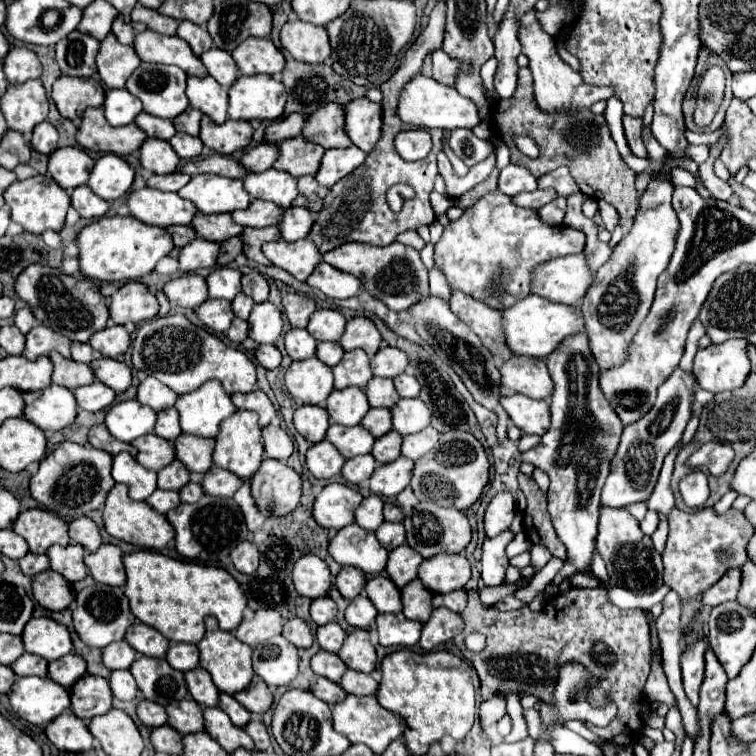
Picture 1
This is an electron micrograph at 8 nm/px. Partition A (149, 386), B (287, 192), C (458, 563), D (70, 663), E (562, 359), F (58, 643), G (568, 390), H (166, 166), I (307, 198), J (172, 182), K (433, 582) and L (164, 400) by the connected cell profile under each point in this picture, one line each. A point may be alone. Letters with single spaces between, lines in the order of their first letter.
A L
B
C K
D
E G
F
H
I
J

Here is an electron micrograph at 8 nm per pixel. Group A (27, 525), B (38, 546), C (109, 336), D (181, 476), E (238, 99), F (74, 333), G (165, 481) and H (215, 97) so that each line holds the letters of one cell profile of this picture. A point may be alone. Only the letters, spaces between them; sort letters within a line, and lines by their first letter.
A B
C
D G
E
F
H

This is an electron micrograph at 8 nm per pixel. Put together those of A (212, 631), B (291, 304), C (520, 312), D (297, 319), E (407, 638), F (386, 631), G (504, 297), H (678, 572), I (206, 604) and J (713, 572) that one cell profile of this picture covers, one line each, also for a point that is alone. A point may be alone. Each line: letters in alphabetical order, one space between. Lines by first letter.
A
B D
C
E F
G
H J
I

